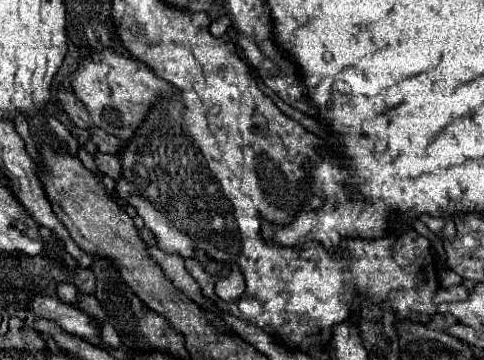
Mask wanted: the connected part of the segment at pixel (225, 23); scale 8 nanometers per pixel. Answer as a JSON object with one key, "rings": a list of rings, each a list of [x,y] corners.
{"rings":[[[227,16],[214,19],[209,27],[212,35],[220,37],[231,27],[231,20]]]}

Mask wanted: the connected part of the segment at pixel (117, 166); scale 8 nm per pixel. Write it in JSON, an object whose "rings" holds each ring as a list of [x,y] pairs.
{"rings":[[[97,153],[95,155],[95,161],[99,165],[99,169],[111,177],[113,181],[119,181],[121,177],[121,159],[119,157],[113,157],[113,155],[105,155],[105,153]]]}

